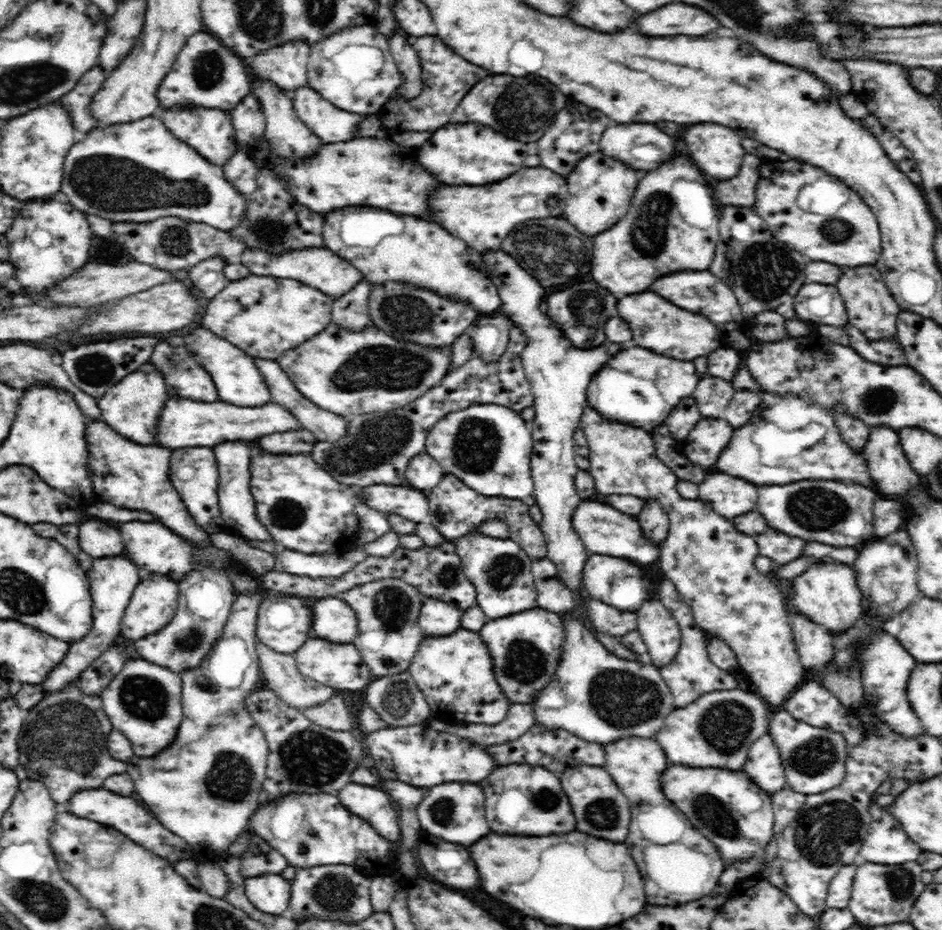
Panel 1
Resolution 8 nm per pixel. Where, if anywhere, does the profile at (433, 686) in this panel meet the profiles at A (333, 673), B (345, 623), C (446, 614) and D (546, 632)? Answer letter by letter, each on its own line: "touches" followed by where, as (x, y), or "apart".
A: apart
B: apart
C: touches (443, 635)
D: touches (493, 670)

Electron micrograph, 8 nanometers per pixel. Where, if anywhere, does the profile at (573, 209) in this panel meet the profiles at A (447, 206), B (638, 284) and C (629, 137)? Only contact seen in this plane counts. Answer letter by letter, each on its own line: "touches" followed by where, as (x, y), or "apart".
A: touches (566, 196)
B: touches (626, 210)
C: touches (621, 161)

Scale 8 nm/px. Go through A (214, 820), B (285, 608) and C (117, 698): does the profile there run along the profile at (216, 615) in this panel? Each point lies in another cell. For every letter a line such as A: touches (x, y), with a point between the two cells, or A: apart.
A: touches (216, 641)
B: apart
C: touches (159, 665)

